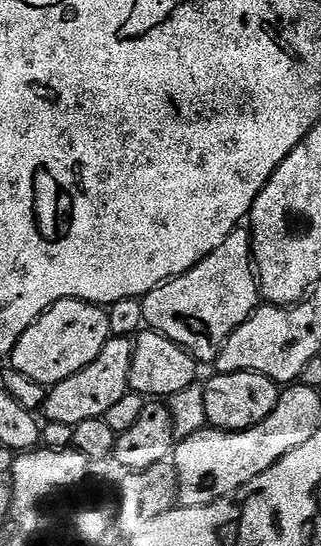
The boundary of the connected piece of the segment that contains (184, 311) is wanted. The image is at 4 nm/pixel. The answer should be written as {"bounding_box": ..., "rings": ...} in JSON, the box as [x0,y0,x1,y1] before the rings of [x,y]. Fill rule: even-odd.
{"bounding_box":[141,226,260,364],"rings":[[[238,226],[235,231],[228,233],[224,245],[220,245],[211,255],[204,257],[204,261],[196,264],[191,271],[161,283],[159,287],[142,296],[141,300],[144,324],[149,330],[158,331],[162,335],[167,335],[172,341],[176,341],[185,351],[189,351],[199,364],[217,364],[220,349],[224,349],[230,334],[240,329],[240,325],[244,325],[244,321],[248,321],[251,313],[258,310],[260,306],[260,288],[254,266],[254,244],[251,232],[245,226]]]}

